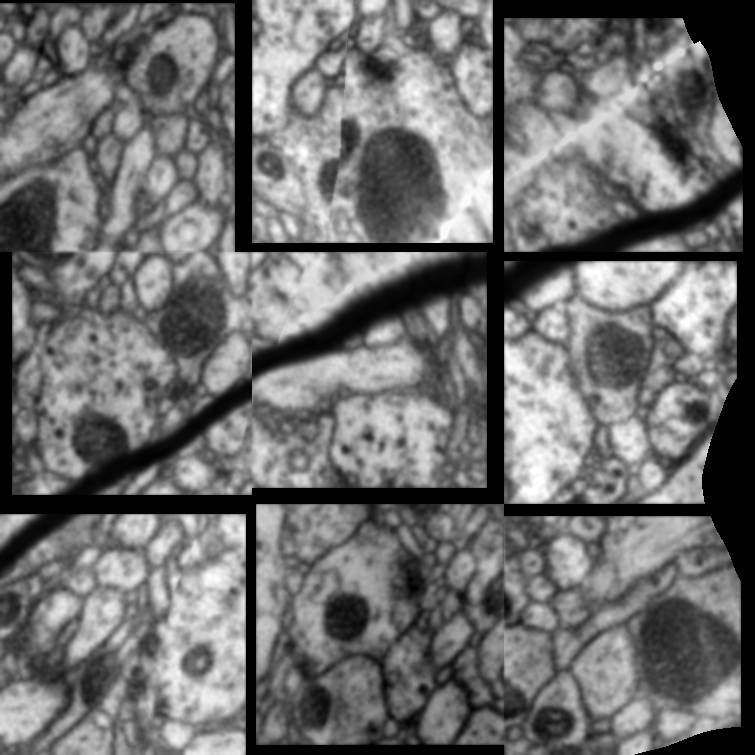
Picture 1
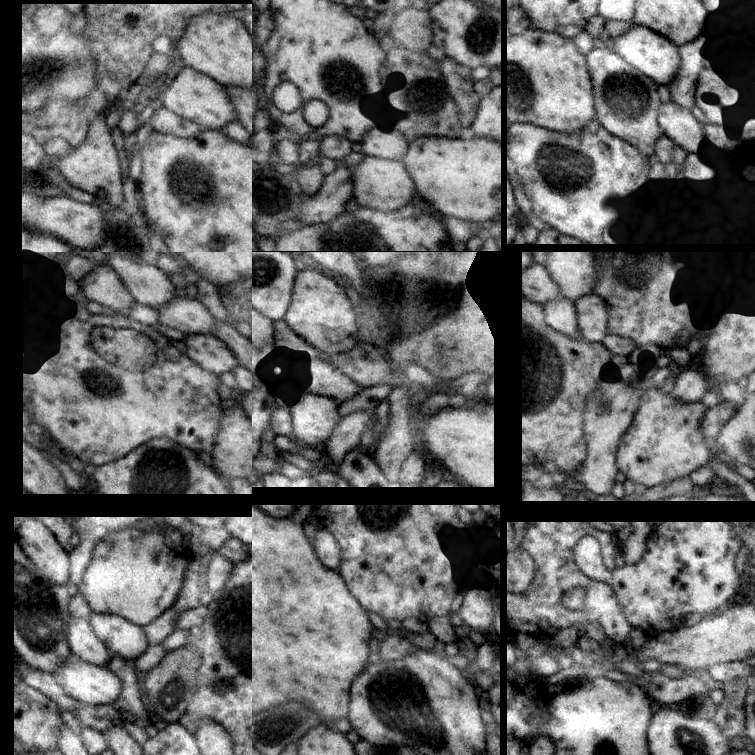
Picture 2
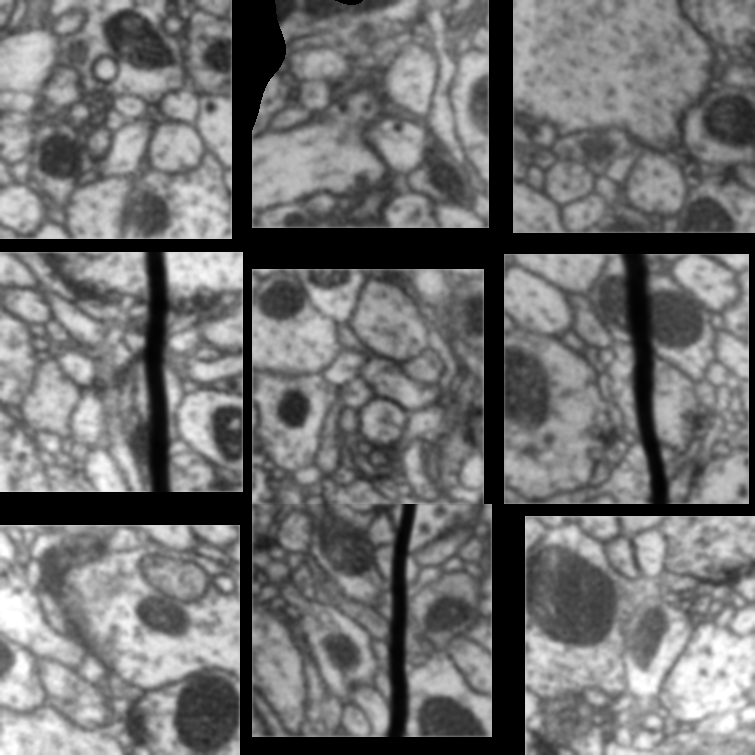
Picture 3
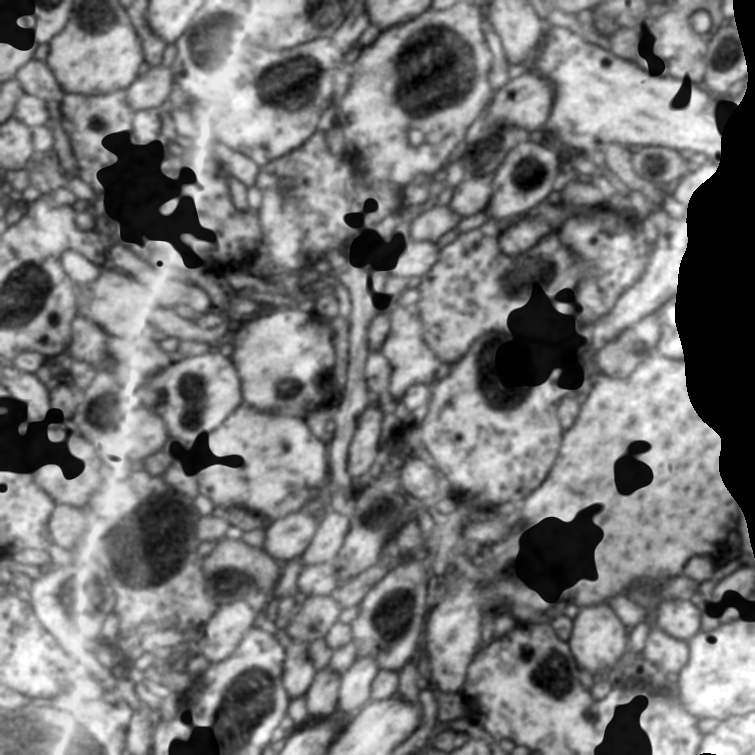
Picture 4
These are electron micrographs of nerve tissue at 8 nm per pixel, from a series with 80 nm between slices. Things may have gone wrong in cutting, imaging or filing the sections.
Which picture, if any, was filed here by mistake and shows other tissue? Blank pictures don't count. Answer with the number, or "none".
none

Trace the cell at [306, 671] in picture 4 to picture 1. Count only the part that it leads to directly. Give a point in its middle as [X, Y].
[209, 180]

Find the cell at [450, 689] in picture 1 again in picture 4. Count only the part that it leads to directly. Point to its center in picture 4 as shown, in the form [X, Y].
[171, 14]

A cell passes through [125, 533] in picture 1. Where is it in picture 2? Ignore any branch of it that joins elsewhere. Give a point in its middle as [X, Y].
[207, 351]

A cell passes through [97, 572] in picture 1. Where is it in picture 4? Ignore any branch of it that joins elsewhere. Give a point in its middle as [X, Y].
[430, 226]

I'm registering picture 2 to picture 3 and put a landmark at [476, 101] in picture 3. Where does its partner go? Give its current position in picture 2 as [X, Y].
[161, 182]

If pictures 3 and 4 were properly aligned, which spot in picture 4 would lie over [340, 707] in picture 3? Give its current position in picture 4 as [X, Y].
[399, 665]

